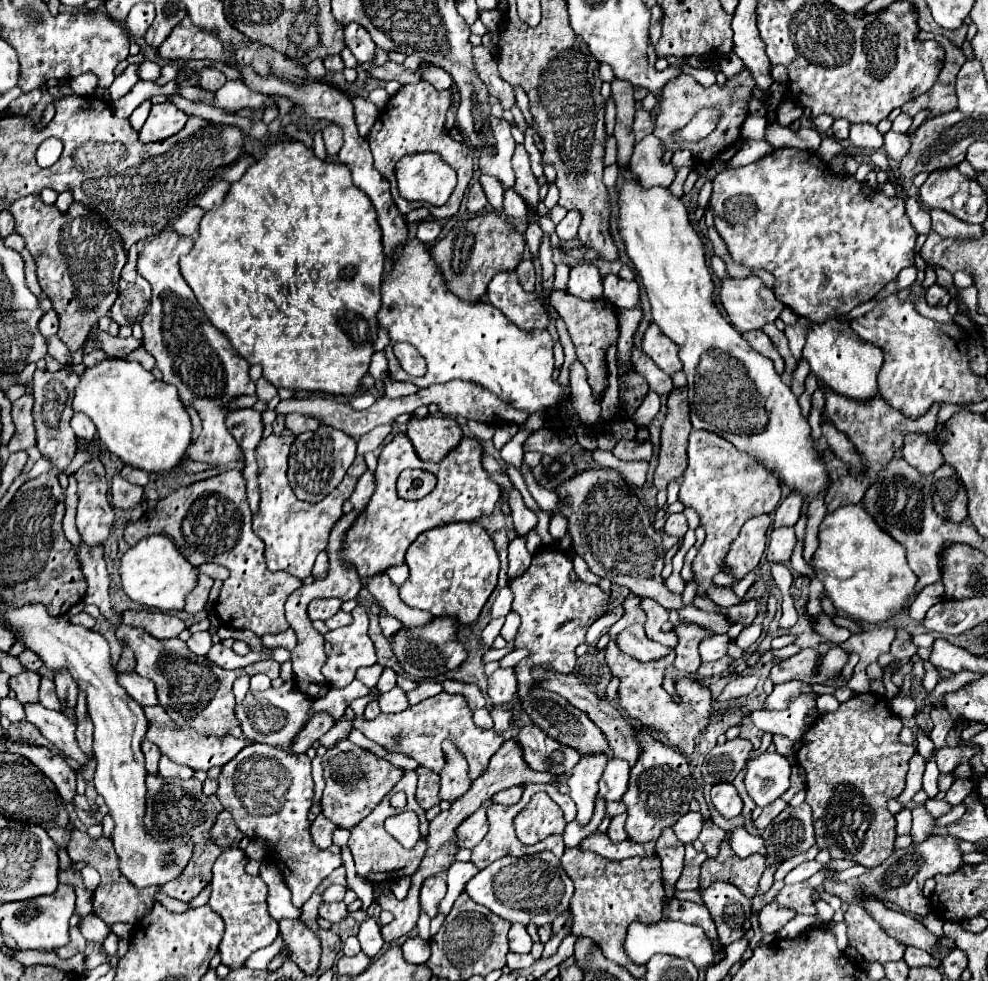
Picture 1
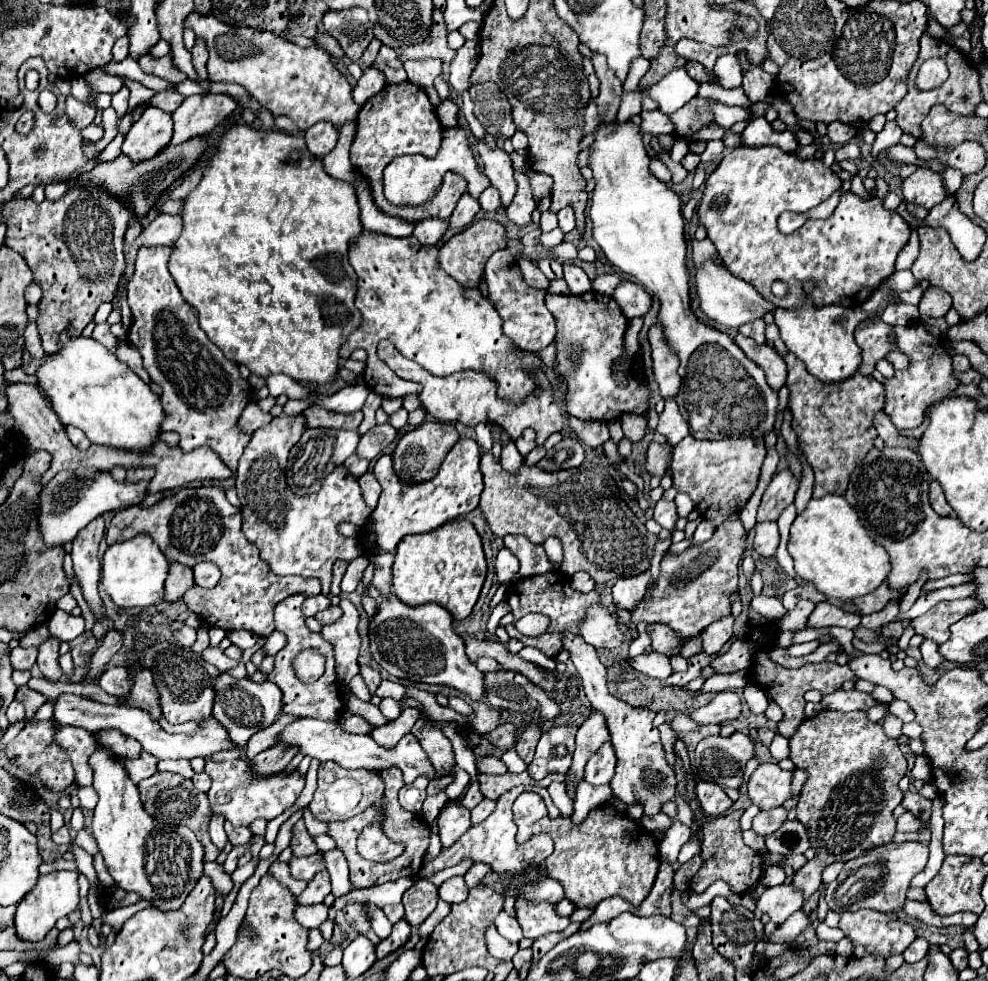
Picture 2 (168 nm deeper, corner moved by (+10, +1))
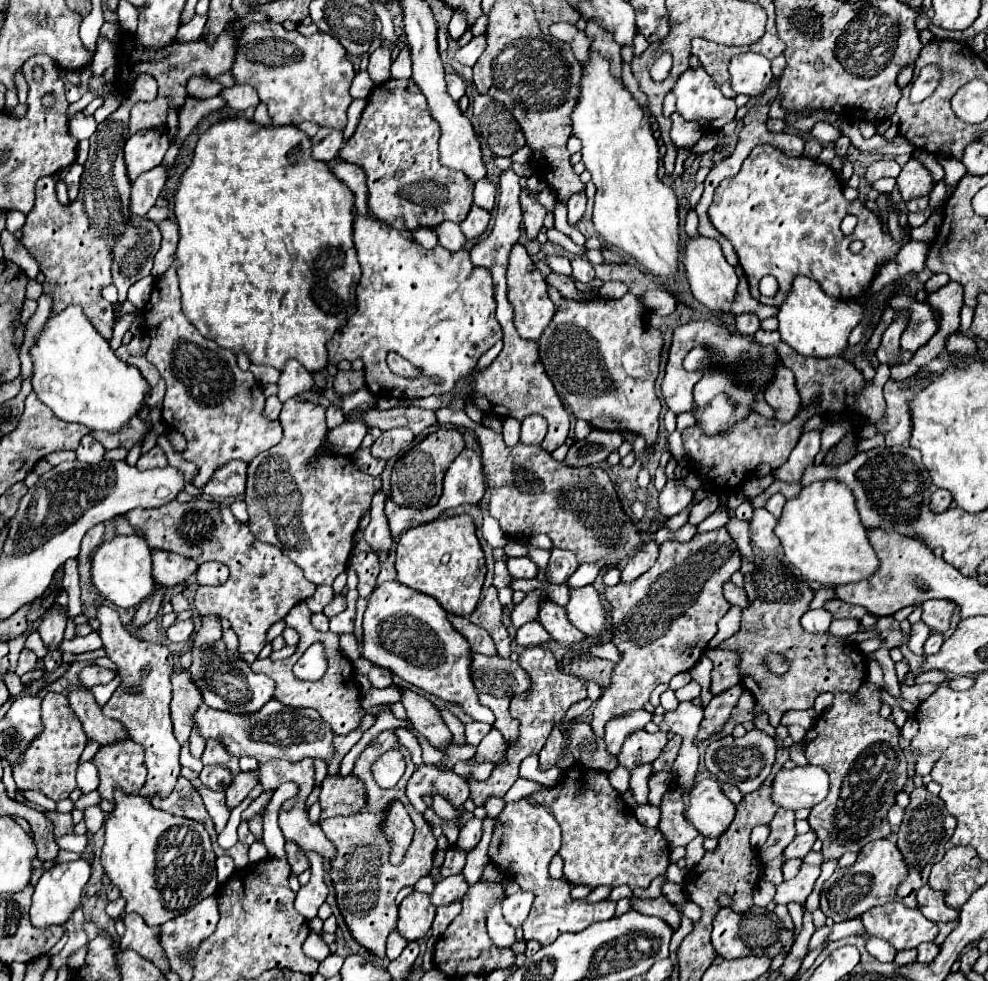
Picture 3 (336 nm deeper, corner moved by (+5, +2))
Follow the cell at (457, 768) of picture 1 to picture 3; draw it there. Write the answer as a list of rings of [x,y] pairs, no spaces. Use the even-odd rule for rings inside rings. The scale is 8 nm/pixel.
[[[404,689],[402,691],[402,705],[404,705],[406,715],[412,721],[414,729],[420,735],[424,735],[432,747],[444,749],[452,743],[450,729],[440,719],[438,709],[426,697],[422,697],[410,689]]]

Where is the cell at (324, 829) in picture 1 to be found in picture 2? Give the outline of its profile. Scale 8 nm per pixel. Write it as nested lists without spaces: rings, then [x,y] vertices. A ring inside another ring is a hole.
[[[297,820],[295,826],[293,826],[293,840],[291,840],[291,852],[293,856],[301,858],[301,856],[309,856],[309,854],[315,854],[319,852],[315,842],[311,840],[307,828],[305,828],[305,822],[303,820]]]

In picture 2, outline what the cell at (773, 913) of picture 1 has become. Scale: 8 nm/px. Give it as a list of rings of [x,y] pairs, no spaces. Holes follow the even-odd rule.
[[[781,884],[767,888],[759,898],[759,910],[771,916],[771,922],[783,924],[793,912],[801,910],[805,898],[799,888],[793,884]]]

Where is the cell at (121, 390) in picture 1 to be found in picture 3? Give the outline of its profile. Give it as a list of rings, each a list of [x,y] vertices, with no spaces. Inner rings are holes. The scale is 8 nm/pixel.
[[[78,305],[66,307],[46,321],[32,347],[32,361],[34,393],[62,421],[82,423],[92,431],[118,433],[146,405],[148,381],[136,367],[112,353],[108,341],[94,329]]]

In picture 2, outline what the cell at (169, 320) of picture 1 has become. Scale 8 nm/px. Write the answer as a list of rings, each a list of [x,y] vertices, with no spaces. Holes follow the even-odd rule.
[[[171,246],[141,248],[137,254],[137,262],[135,262],[137,270],[127,286],[127,300],[133,314],[129,340],[139,350],[143,358],[143,366],[149,372],[151,380],[163,388],[161,406],[165,412],[165,420],[161,422],[161,430],[177,432],[181,450],[189,452],[199,446],[209,446],[221,456],[221,460],[227,466],[233,466],[233,470],[237,470],[237,462],[251,440],[251,434],[237,428],[237,420],[251,400],[251,386],[245,378],[241,378],[239,366],[227,360],[223,352],[213,342],[209,342],[205,332],[199,328],[197,312],[193,310],[193,306],[189,306],[183,300],[173,276],[167,270],[169,256],[171,256]]]

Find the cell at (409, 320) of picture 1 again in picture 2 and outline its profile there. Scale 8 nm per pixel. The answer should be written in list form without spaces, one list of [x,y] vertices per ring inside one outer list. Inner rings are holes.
[[[363,230],[349,242],[349,262],[357,272],[357,298],[355,306],[361,312],[361,324],[359,328],[349,334],[347,342],[341,346],[339,356],[343,360],[349,358],[349,354],[357,348],[363,348],[367,352],[367,368],[363,374],[365,384],[373,392],[409,392],[419,394],[421,384],[401,380],[393,370],[387,368],[385,362],[377,356],[377,344],[381,340],[391,340],[395,348],[409,360],[421,362],[421,366],[433,374],[433,376],[449,376],[453,372],[461,370],[477,370],[487,372],[499,382],[499,394],[503,398],[509,398],[513,402],[523,400],[529,394],[529,386],[533,386],[533,376],[527,372],[529,366],[539,366],[541,360],[523,350],[513,350],[509,338],[501,330],[501,316],[497,314],[495,306],[481,296],[479,288],[465,288],[455,278],[451,278],[437,262],[439,246],[423,246],[417,242],[417,238],[393,238],[387,234],[367,232]]]

